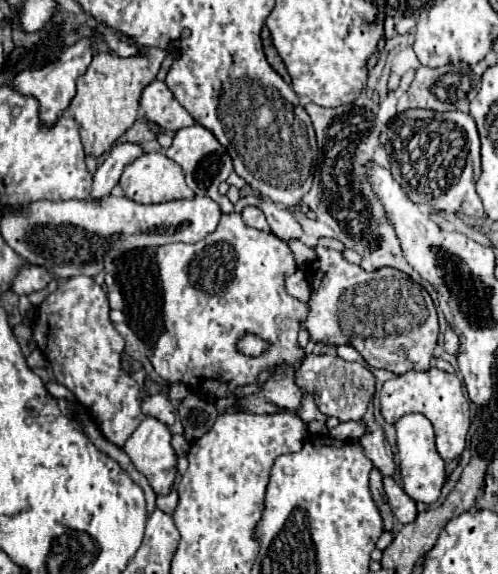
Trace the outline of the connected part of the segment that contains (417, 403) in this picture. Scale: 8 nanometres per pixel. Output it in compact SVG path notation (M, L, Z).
M429 368L425 372L405 372L383 384L381 392L381 414L387 422L397 422L403 414L421 412L425 414L437 436L437 450L443 460L455 460L465 448L465 436L469 430L469 400L463 394L461 382L455 374L447 374L439 368Z

